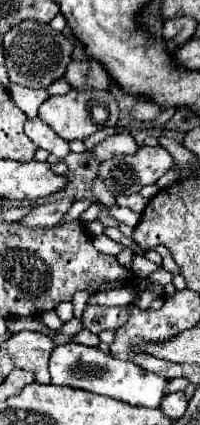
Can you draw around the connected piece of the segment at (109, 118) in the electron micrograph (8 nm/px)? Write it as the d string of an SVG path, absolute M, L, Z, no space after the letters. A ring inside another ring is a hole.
M70 90L64 96L50 96L38 110L38 118L44 120L60 138L64 140L86 140L90 134L116 126L118 122L118 104L110 92L96 90L96 92L80 92L80 90Z

